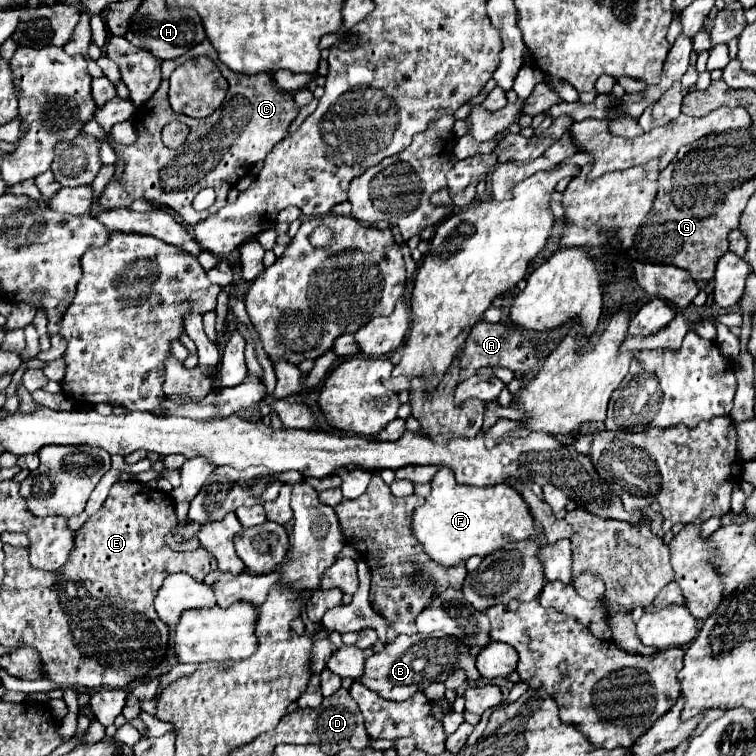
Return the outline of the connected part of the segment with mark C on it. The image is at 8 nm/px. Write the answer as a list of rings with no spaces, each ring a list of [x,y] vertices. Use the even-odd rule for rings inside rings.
[[[176,61],[162,63],[160,87],[136,111],[136,117],[132,119],[136,129],[136,141],[132,145],[116,143],[116,155],[124,161],[124,167],[122,173],[114,175],[110,183],[104,187],[100,203],[104,209],[112,209],[128,207],[134,199],[146,199],[154,205],[174,211],[184,223],[194,225],[196,221],[220,211],[220,207],[226,205],[228,191],[236,187],[242,177],[252,173],[254,163],[264,161],[272,147],[288,135],[290,123],[298,115],[298,105],[294,101],[294,93],[278,89],[270,73],[240,75],[230,71],[226,65],[218,65],[220,73],[230,85],[230,91],[226,93],[222,107],[216,109],[212,117],[190,119],[186,115],[174,113],[166,97],[168,77],[174,71],[174,67]],[[176,119],[190,127],[190,135],[186,143],[178,149],[168,149],[160,137],[162,123],[170,123]],[[204,187],[214,187],[216,203],[204,211],[196,211],[192,207],[192,199]]]

